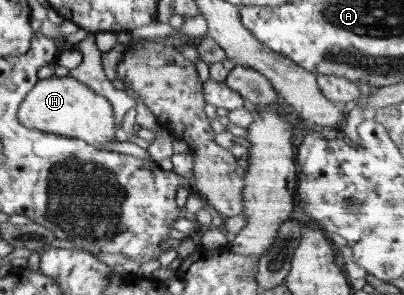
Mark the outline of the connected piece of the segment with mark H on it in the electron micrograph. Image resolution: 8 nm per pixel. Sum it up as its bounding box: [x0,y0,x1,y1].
[17,75,122,146]

